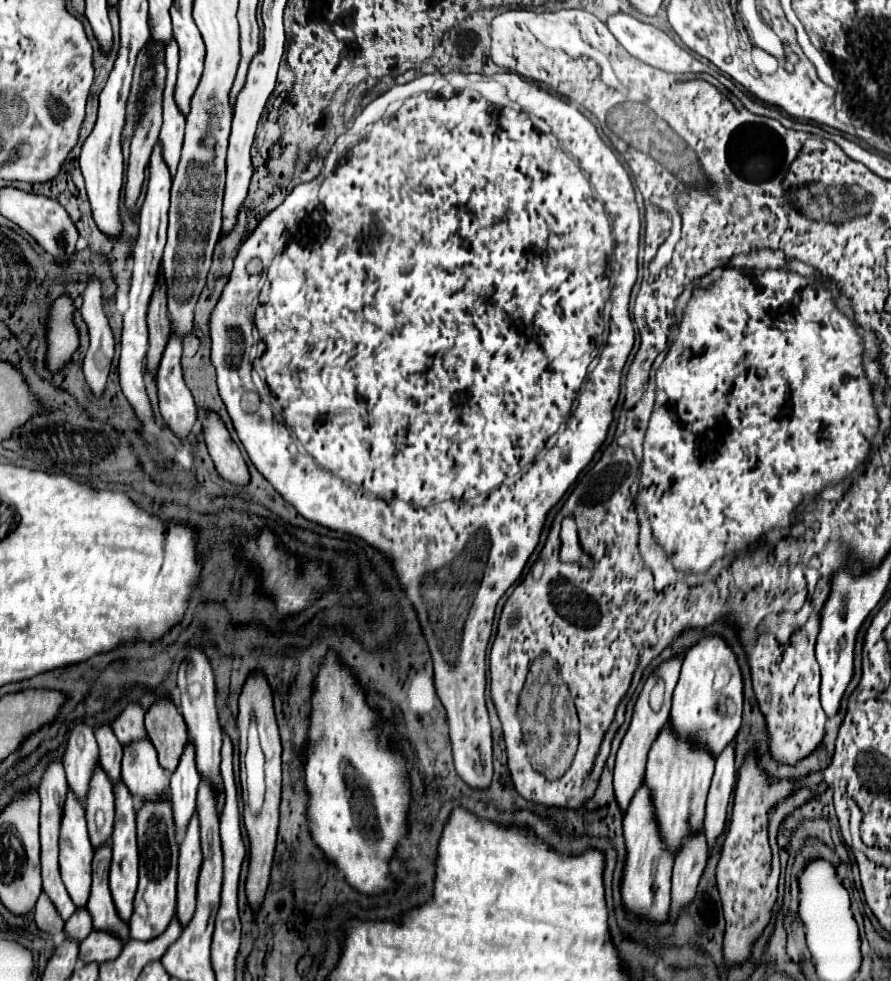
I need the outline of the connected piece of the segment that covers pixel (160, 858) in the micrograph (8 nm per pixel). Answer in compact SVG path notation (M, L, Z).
M169 803L161 807L141 807L137 811L137 839L139 839L139 889L135 895L135 911L129 921L131 939L149 941L159 937L175 915L175 887L177 887L177 857L179 847L173 831L173 813Z

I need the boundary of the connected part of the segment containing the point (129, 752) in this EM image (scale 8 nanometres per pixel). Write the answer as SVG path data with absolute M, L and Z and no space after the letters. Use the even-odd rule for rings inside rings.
M149 739L125 747L123 783L137 803L165 801L169 797L169 773L159 767L157 751Z

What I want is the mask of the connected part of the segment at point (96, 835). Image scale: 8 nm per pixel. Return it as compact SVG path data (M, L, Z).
M97 767L93 773L93 783L89 791L89 803L85 803L85 819L87 819L87 831L89 831L89 841L93 849L99 849L111 839L113 833L113 821L115 821L115 795L113 787Z

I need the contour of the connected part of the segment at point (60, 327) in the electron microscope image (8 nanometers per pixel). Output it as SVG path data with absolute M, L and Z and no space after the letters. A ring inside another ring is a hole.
M59 297L51 307L49 319L49 369L61 369L79 345L77 327L73 325L73 301L69 297Z

